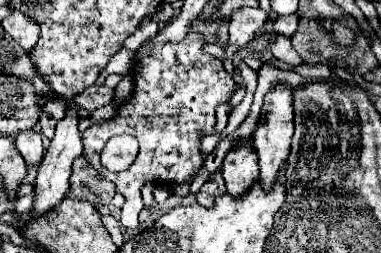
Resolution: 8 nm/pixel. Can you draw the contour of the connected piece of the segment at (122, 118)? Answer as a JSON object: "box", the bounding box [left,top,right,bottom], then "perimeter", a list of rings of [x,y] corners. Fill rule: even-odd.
{"box":[84,30,236,234],"perimeter":[[[190,30],[188,36],[180,42],[180,44],[164,44],[160,48],[152,48],[150,52],[136,52],[134,56],[134,70],[132,70],[132,80],[134,80],[134,94],[132,98],[120,106],[118,116],[110,122],[100,122],[100,124],[92,124],[84,136],[84,158],[110,182],[116,184],[118,194],[122,194],[126,198],[126,204],[122,208],[122,216],[120,216],[120,224],[122,228],[126,228],[124,232],[128,234],[136,234],[138,232],[138,212],[144,208],[144,204],[140,202],[140,188],[144,186],[146,180],[152,182],[166,182],[166,184],[180,184],[184,180],[190,180],[194,176],[198,176],[198,172],[204,168],[204,158],[200,156],[200,132],[204,136],[214,132],[214,124],[216,124],[216,116],[214,110],[222,100],[228,100],[232,90],[236,88],[234,78],[224,70],[224,64],[206,54],[204,52],[204,36],[196,30]],[[116,134],[132,134],[138,138],[140,142],[140,152],[136,162],[126,170],[126,172],[108,172],[104,170],[104,166],[100,164],[100,152],[104,148],[104,136],[116,136]]]}

